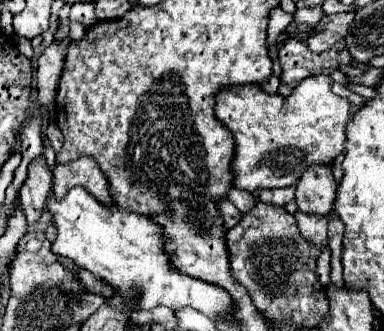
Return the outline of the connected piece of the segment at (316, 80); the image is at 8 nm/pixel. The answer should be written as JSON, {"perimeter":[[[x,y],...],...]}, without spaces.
{"perimeter":[[[326,74],[310,76],[302,80],[290,96],[282,98],[280,94],[268,94],[256,84],[242,84],[242,86],[230,86],[222,88],[216,94],[214,114],[222,124],[232,132],[234,136],[234,158],[232,158],[232,172],[234,172],[234,188],[256,192],[264,188],[284,188],[294,186],[298,182],[298,176],[302,174],[302,166],[308,164],[330,164],[338,154],[344,150],[344,130],[348,116],[352,116],[354,108],[346,98],[336,96],[332,90],[332,78]]]}

